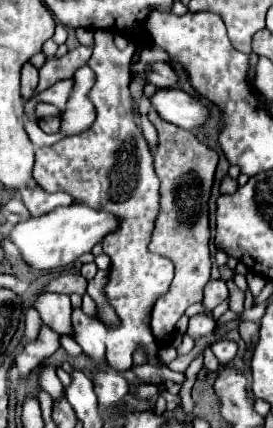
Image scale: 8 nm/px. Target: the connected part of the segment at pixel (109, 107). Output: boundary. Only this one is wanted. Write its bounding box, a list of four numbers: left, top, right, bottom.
[34,31,174,371]

